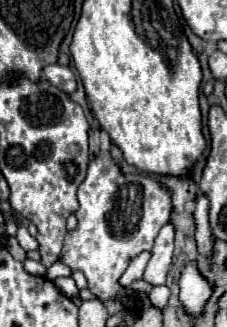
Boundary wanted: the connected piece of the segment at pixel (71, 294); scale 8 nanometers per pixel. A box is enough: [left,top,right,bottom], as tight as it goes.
[53,277,79,299]

